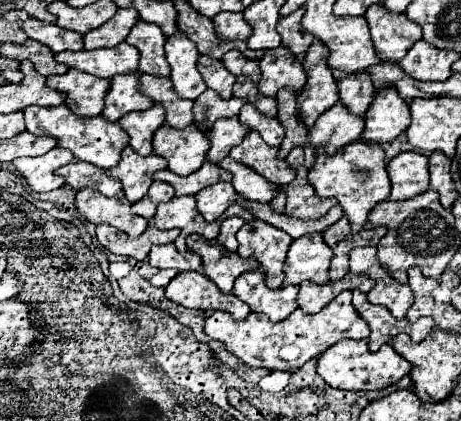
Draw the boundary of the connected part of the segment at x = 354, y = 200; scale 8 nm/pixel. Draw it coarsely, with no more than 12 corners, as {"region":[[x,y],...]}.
{"region":[[380,145],[320,151],[308,171],[318,197],[338,199],[352,233],[388,199]]}

